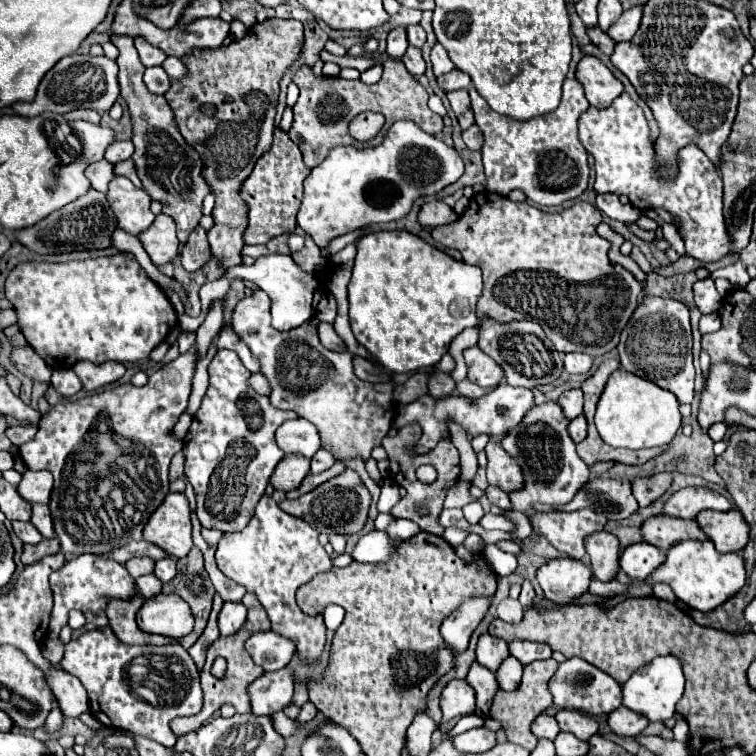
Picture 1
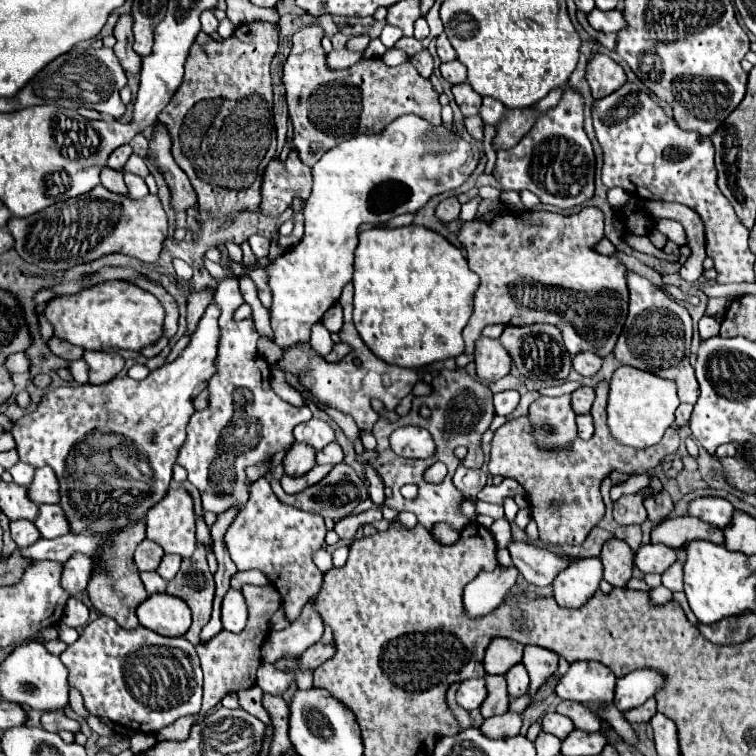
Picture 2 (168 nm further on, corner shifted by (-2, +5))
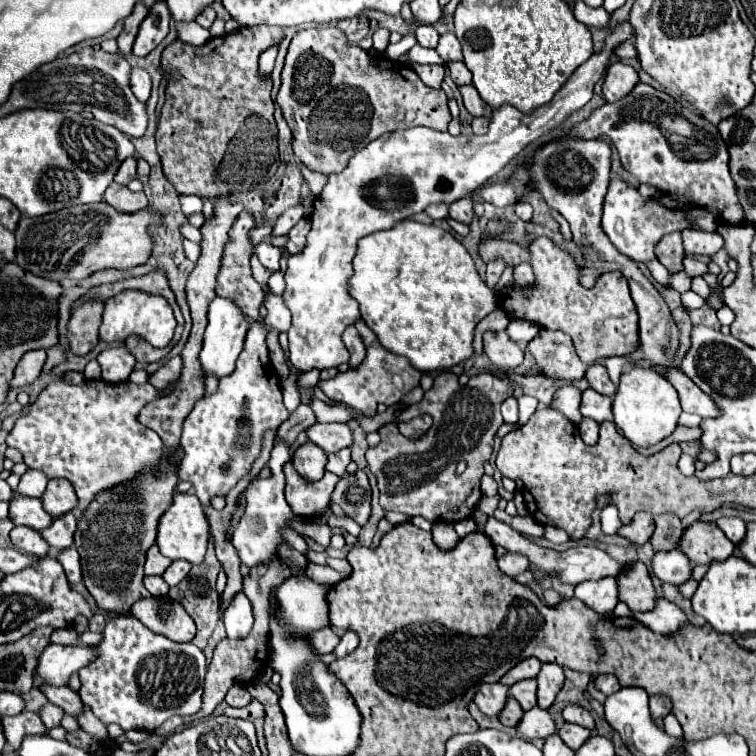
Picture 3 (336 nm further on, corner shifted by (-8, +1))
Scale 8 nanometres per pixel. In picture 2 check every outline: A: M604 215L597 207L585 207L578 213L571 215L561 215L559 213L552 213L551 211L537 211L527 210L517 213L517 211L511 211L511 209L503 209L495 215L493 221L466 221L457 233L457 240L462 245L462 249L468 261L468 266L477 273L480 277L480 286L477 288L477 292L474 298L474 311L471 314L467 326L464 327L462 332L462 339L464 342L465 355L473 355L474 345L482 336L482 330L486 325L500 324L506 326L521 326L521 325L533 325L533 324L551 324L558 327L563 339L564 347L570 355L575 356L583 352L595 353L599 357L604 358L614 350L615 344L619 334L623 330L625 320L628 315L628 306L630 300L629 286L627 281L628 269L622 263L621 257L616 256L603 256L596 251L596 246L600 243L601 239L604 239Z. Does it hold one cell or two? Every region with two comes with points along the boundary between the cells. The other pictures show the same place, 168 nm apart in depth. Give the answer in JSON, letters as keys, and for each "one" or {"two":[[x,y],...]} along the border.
{"A":"one"}

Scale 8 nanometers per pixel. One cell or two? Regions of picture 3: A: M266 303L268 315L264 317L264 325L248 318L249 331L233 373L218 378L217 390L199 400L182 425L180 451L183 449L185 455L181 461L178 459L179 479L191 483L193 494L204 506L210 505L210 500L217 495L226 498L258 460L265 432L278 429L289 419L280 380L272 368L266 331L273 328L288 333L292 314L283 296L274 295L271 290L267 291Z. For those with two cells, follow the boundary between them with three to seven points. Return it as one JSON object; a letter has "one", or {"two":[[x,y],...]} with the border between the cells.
{"A":"one"}

